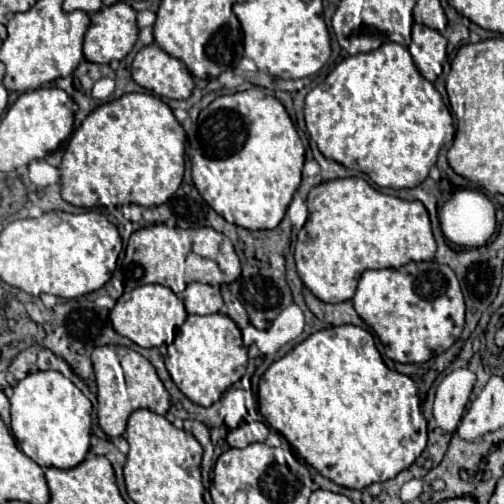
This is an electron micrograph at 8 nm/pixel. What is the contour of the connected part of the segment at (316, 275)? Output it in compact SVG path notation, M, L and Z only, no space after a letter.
M362 177L334 179L316 185L308 193L308 221L298 233L294 247L294 260L304 285L324 303L342 303L354 297L360 275L366 269L402 267L410 261L432 261L436 253L436 241L432 235L428 211L420 201L404 201L392 195L384 195L370 187Z

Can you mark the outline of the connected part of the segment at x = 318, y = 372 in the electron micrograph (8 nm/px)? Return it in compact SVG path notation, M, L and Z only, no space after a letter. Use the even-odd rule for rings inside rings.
M340 325L340 327L328 327L322 331L312 333L308 339L304 339L300 345L296 345L290 353L286 353L282 359L274 361L268 371L264 373L264 381L260 379L258 385L258 401L260 401L260 413L266 417L266 421L280 433L286 437L286 441L290 443L292 449L298 451L298 455L312 465L318 473L322 473L324 477L328 477L330 481L342 485L342 487L350 487L350 489L364 489L372 483L378 481L388 481L392 477L396 477L402 469L410 467L420 453L426 447L426 419L421 411L421 401L418 396L418 389L414 385L414 381L406 375L400 375L394 369L388 369L374 345L374 337L356 325Z

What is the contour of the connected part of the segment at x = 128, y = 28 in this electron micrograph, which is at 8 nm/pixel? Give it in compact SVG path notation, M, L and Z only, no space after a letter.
M114 3L110 7L100 9L92 17L92 25L84 37L84 57L90 63L110 63L110 61L120 61L124 59L138 37L138 27L136 27L136 11L128 3Z

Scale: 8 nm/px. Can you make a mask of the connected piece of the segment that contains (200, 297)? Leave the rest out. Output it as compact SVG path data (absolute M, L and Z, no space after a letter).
M190 283L184 293L180 293L186 311L196 315L210 315L218 313L222 307L222 295L218 287L206 285L206 283Z

